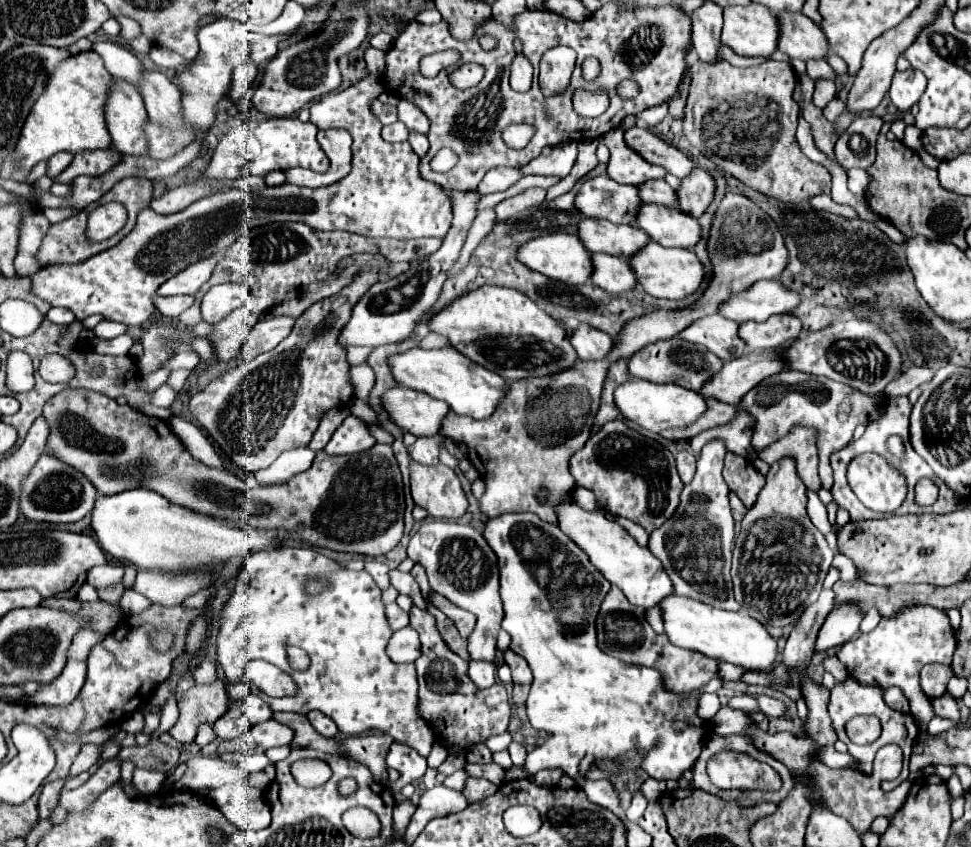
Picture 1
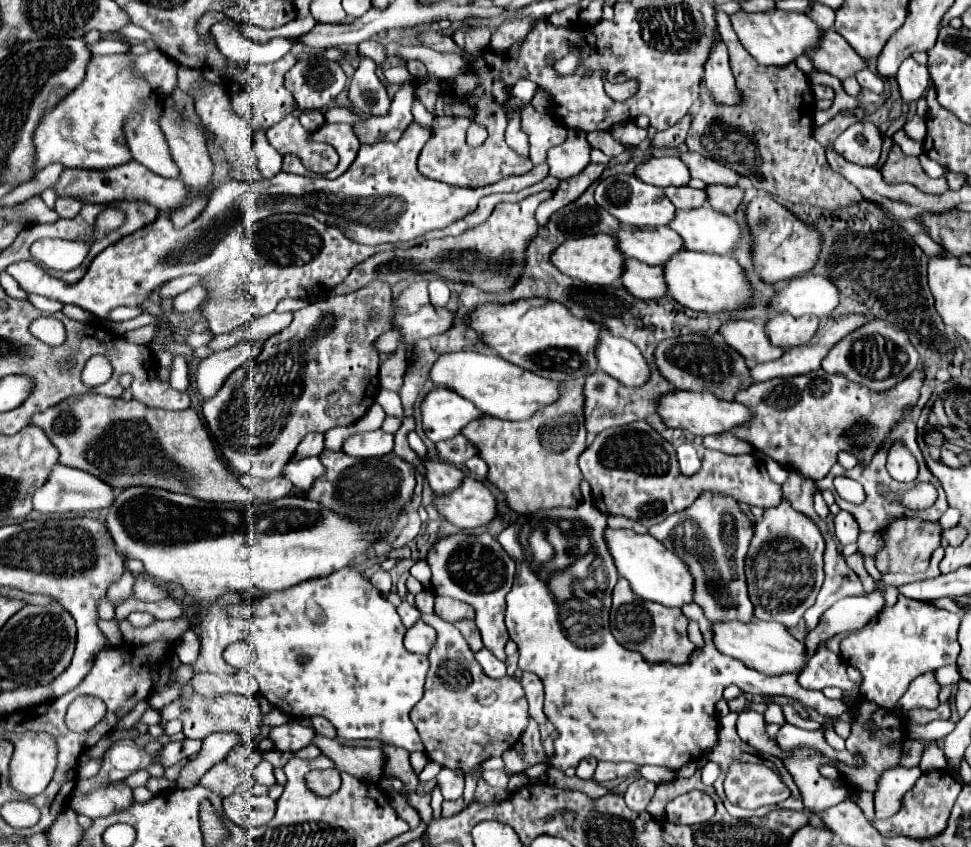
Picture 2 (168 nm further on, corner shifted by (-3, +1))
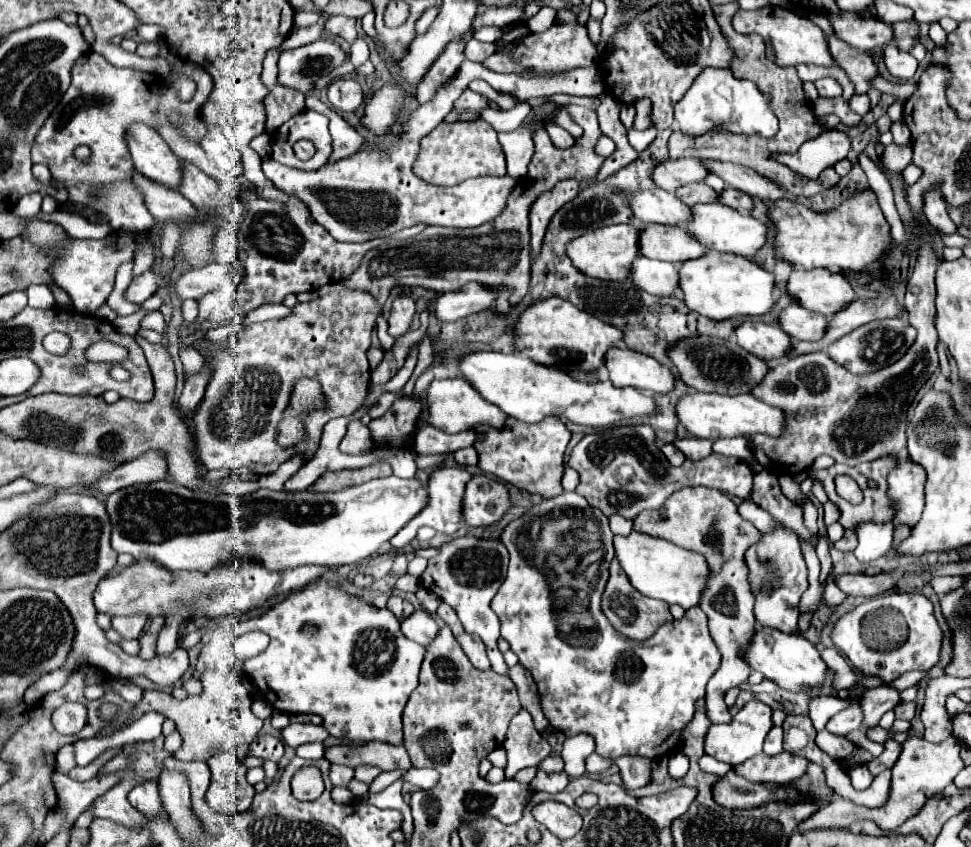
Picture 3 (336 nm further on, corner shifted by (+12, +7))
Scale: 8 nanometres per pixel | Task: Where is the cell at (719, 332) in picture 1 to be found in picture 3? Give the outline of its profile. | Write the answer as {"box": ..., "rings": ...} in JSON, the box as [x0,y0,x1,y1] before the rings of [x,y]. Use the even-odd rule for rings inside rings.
{"box":[735,322,793,360],"rings":[[[745,322],[735,330],[735,336],[745,350],[749,350],[751,354],[757,354],[759,358],[765,358],[765,360],[783,358],[789,354],[791,346],[793,346],[791,336],[775,324]]]}

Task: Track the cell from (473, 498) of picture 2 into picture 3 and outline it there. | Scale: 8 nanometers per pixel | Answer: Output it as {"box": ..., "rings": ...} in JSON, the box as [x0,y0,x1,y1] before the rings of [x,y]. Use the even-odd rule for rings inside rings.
{"box":[465,474,511,526],"rings":[[[475,474],[465,492],[465,522],[469,526],[491,526],[511,508],[511,498],[501,480]]]}

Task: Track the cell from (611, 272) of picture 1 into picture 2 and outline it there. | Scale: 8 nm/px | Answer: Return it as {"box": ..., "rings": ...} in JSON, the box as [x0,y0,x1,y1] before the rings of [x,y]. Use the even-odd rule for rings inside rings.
{"box":[620,258,666,300],"rings":[[[636,258],[624,260],[620,284],[640,300],[656,300],[666,294],[660,266],[648,266]]]}

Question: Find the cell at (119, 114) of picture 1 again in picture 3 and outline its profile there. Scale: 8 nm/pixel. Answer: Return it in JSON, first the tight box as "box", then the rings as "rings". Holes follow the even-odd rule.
{"box":[127,124,183,190],"rings":[[[133,124],[127,132],[127,142],[135,162],[135,170],[139,174],[145,174],[145,178],[167,188],[179,190],[183,172],[181,162],[157,130],[145,124]]]}

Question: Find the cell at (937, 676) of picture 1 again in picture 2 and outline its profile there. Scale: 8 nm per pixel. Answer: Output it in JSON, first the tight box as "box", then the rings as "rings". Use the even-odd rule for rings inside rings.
{"box":[896,672,940,714],"rings":[[[926,672],[916,680],[912,680],[908,692],[900,698],[900,704],[896,706],[896,712],[904,714],[910,708],[936,708],[940,704],[938,694],[940,694],[940,684],[934,672]]]}

